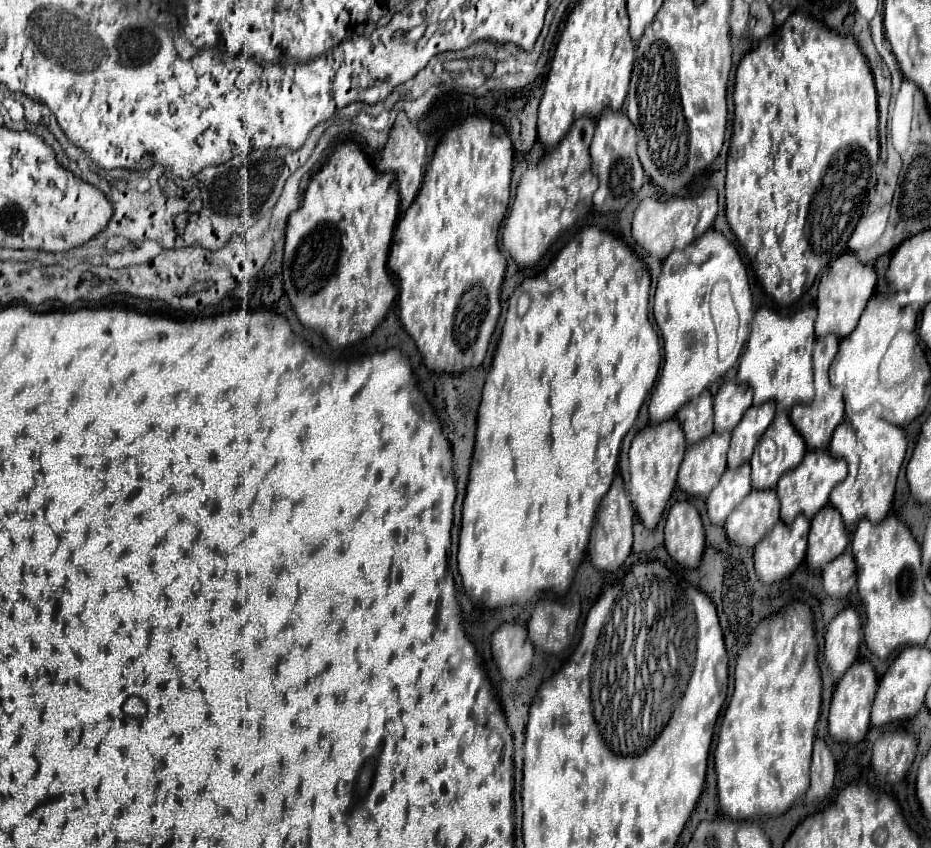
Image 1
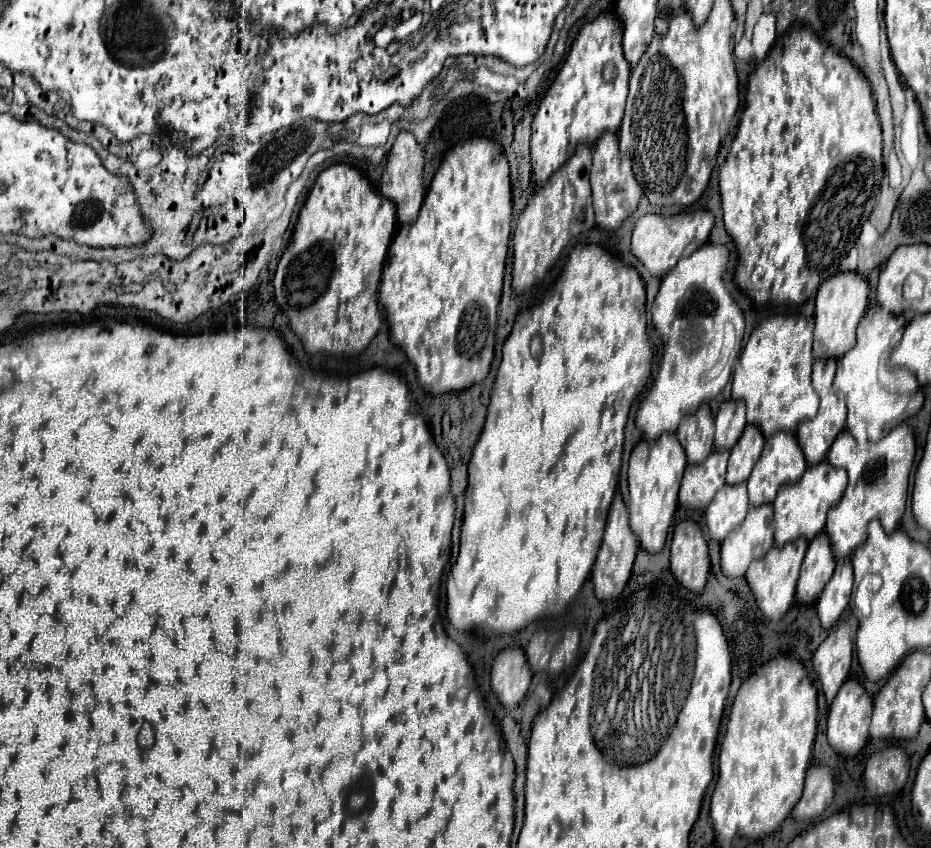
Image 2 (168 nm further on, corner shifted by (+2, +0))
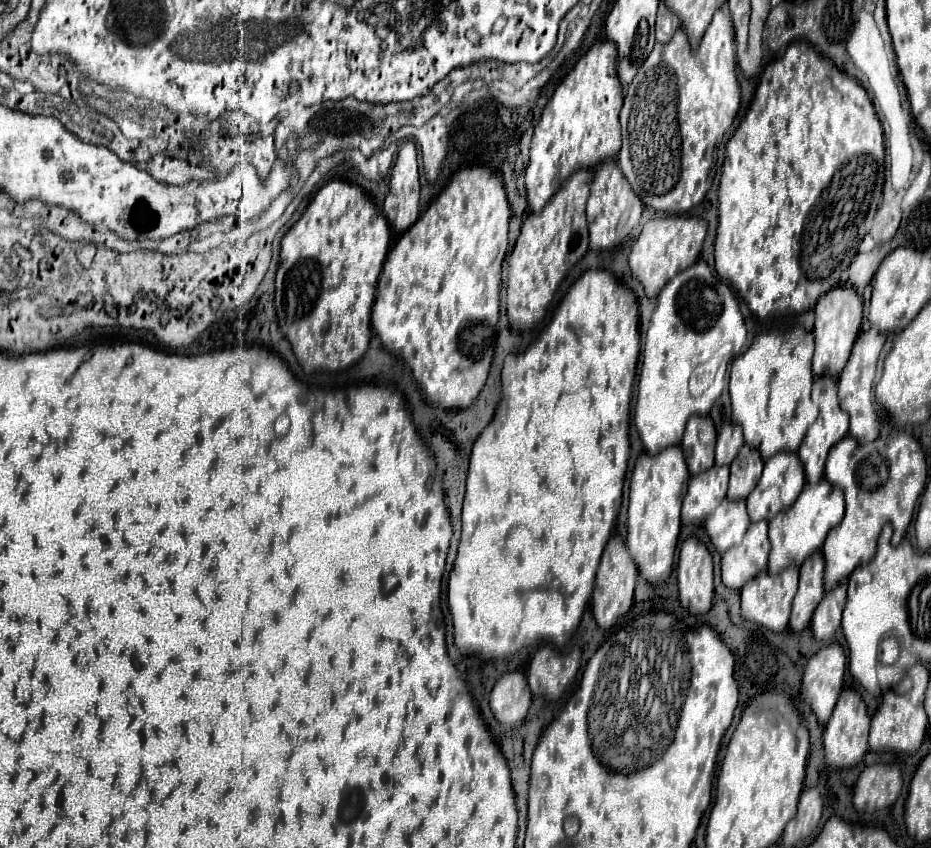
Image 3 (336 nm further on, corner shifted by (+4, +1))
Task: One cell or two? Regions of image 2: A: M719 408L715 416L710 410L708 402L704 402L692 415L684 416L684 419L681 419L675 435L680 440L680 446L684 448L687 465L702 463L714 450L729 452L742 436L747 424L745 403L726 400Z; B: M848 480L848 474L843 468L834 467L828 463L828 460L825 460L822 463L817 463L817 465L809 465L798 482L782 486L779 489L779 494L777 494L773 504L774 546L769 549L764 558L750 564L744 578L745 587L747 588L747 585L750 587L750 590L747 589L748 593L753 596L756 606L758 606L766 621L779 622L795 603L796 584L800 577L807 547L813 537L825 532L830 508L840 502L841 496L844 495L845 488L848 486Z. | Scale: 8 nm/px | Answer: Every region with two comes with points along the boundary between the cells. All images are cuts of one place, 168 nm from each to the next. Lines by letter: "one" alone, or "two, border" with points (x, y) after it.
A: two, border (715, 416), (713, 436), (715, 449)
B: two, border (809, 543), (800, 537), (783, 546), (774, 546)

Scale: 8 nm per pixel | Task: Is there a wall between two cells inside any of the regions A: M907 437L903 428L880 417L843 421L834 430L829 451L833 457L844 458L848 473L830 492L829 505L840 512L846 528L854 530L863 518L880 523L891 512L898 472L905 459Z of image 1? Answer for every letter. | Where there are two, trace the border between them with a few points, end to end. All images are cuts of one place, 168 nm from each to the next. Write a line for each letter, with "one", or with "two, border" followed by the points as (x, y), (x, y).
A: one

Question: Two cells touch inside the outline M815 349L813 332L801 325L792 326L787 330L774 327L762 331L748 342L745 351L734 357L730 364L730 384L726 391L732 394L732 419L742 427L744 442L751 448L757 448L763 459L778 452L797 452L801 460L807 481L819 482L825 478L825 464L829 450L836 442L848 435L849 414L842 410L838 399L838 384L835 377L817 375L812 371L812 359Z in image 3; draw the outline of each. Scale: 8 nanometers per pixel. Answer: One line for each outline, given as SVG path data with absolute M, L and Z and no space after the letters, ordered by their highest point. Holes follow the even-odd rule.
M801 325L792 326L787 330L774 327L762 331L748 342L745 351L734 357L730 364L730 384L726 391L732 394L732 419L742 427L744 442L751 448L757 448L763 459L778 452L797 452L808 427L818 419L818 407L812 403L811 389L815 374L812 371L812 359L815 349L813 332Z
M830 375L815 377L811 389L811 399L812 403L818 407L818 419L808 427L798 448L797 456L804 466L807 481L815 483L819 482L819 479L825 478L825 464L830 448L849 433L849 414L846 410L842 410L839 404L837 379Z

